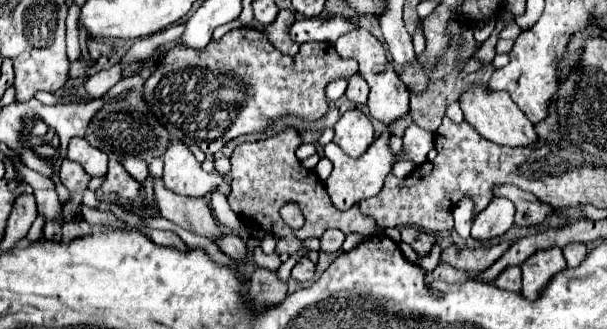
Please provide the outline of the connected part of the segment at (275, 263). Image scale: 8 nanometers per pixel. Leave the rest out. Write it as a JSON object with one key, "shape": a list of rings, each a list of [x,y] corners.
{"shape":[[[260,246],[253,249],[253,259],[258,266],[268,268],[269,270],[278,270],[281,265],[280,257],[277,253],[266,254]]]}

